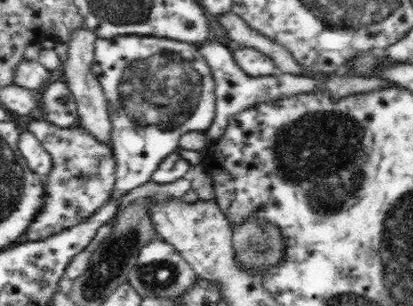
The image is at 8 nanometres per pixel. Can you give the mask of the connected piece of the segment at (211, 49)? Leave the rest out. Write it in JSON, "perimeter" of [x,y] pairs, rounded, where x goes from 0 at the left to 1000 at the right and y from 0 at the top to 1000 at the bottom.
{"perimeter":[[[504,134],[489,150],[479,150],[479,163],[489,170],[499,203],[504,203],[504,216],[513,222],[513,252],[521,271],[521,386],[513,412],[496,431],[501,471],[482,493],[494,510],[496,529],[504,526],[506,503],[521,484],[523,467],[538,451],[538,441],[545,441],[562,382],[581,369],[581,363],[593,363],[639,330],[678,327],[680,320],[697,320],[712,310],[755,307],[755,297],[777,291],[780,281],[775,255],[760,258],[760,252],[741,252],[736,242],[712,245],[673,232],[656,248],[610,252],[571,209],[557,160],[547,160],[533,141]]]}

